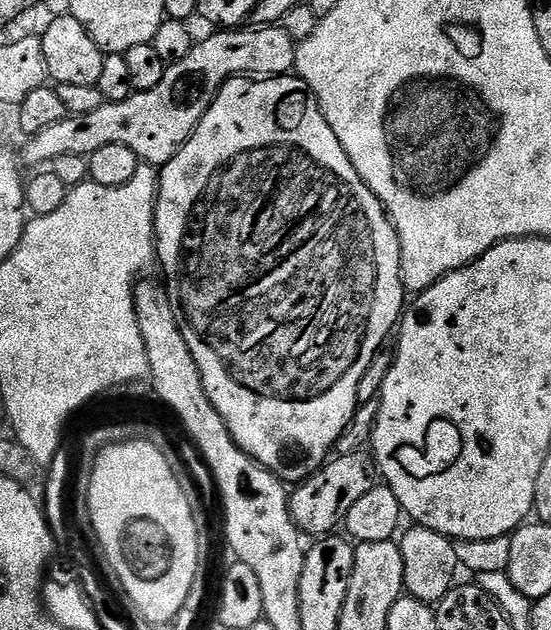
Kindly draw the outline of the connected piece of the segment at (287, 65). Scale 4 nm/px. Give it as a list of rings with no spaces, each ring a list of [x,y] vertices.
[[[243,25],[238,29],[216,30],[209,41],[194,44],[183,60],[170,64],[165,77],[153,89],[137,91],[125,101],[104,101],[101,109],[93,109],[93,113],[68,115],[57,121],[57,125],[41,129],[41,133],[26,140],[22,158],[47,165],[57,157],[65,157],[65,153],[89,157],[104,145],[126,145],[144,164],[161,169],[183,148],[227,80],[294,72],[296,46],[296,40],[285,33],[282,25]]]

